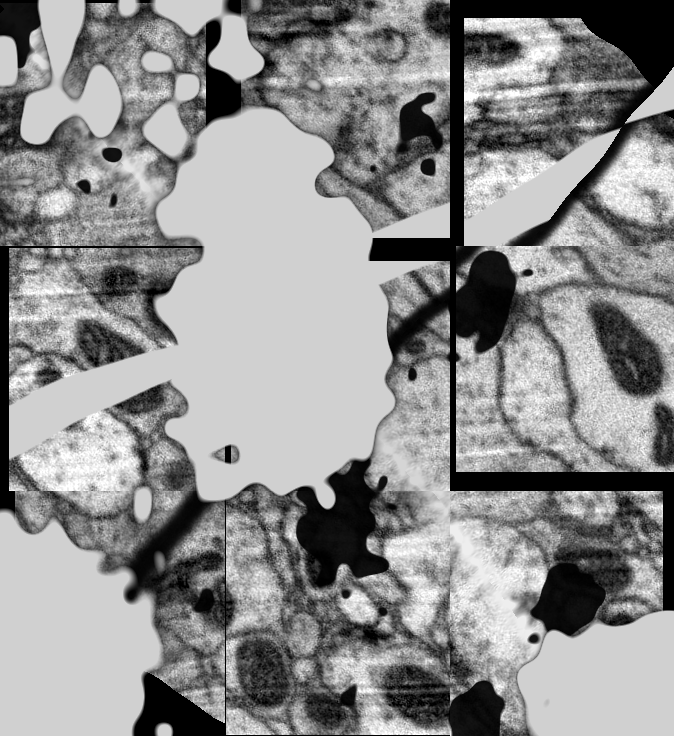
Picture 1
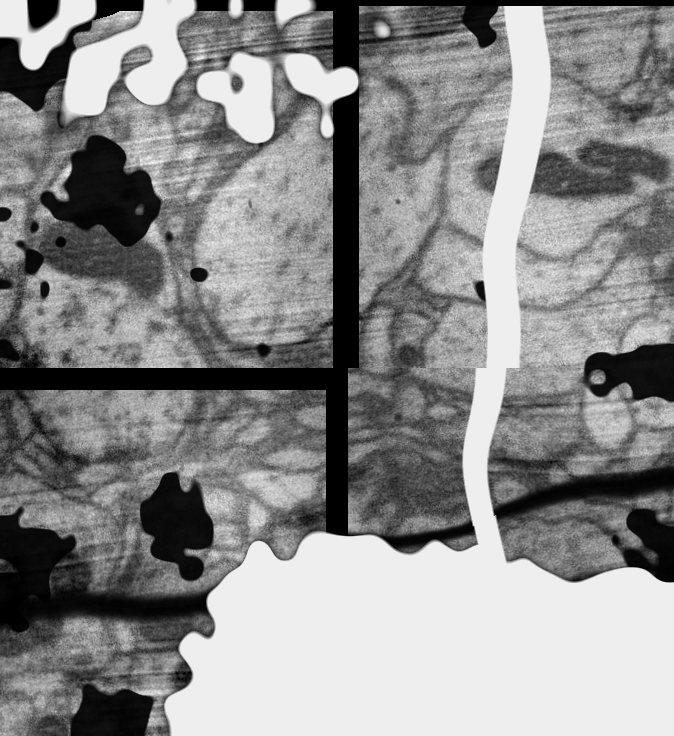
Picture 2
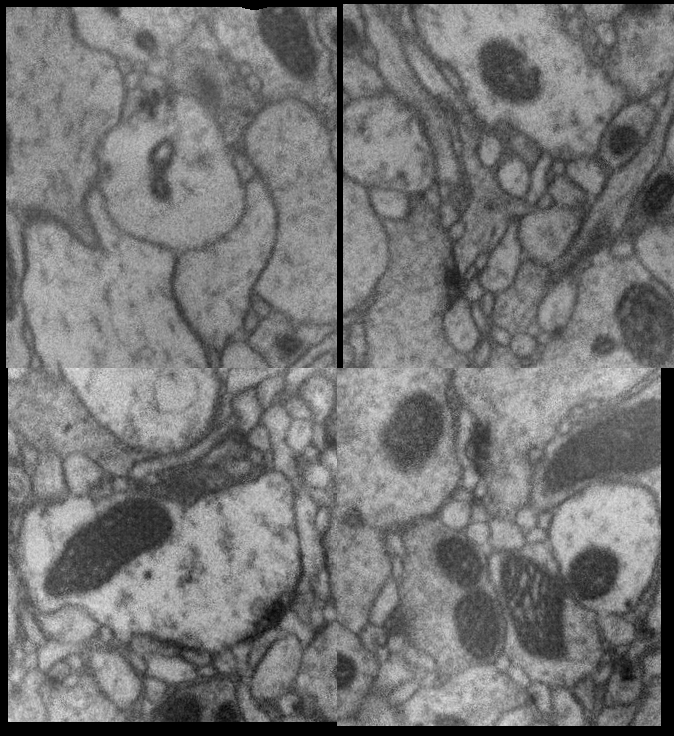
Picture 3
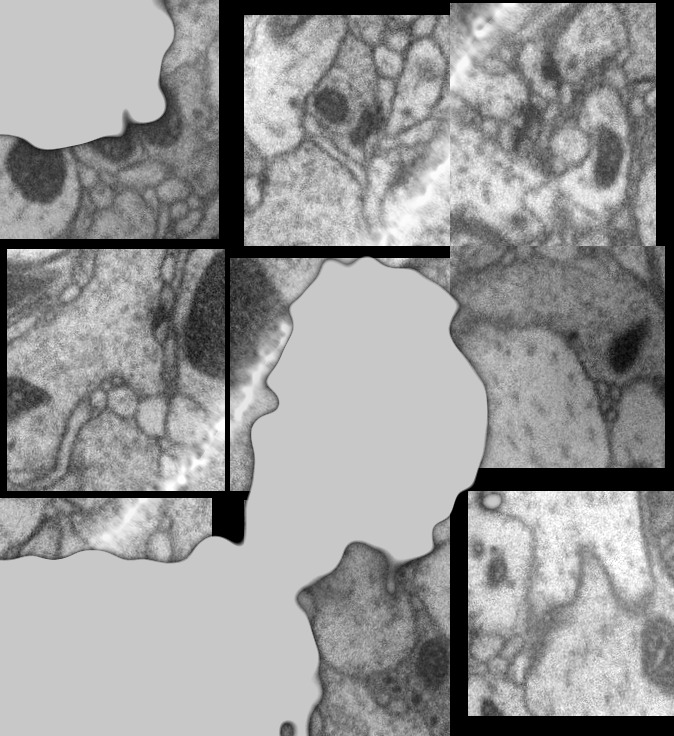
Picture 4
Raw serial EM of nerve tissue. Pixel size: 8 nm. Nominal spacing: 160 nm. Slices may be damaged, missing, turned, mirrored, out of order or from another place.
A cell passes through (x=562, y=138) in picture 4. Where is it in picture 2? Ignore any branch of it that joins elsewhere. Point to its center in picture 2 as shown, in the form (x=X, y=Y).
(x=7, y=235)

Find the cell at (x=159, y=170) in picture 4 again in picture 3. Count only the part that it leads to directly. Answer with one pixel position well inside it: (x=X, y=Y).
(x=506, y=536)

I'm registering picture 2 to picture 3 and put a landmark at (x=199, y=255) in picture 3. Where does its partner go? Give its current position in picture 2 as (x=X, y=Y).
(x=464, y=237)

